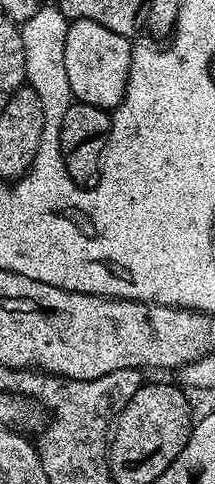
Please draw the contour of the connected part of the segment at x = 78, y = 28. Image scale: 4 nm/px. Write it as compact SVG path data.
M73 19L65 33L63 59L63 81L82 105L112 111L121 104L129 83L129 72L133 62L134 46L130 38L119 35L94 21Z

